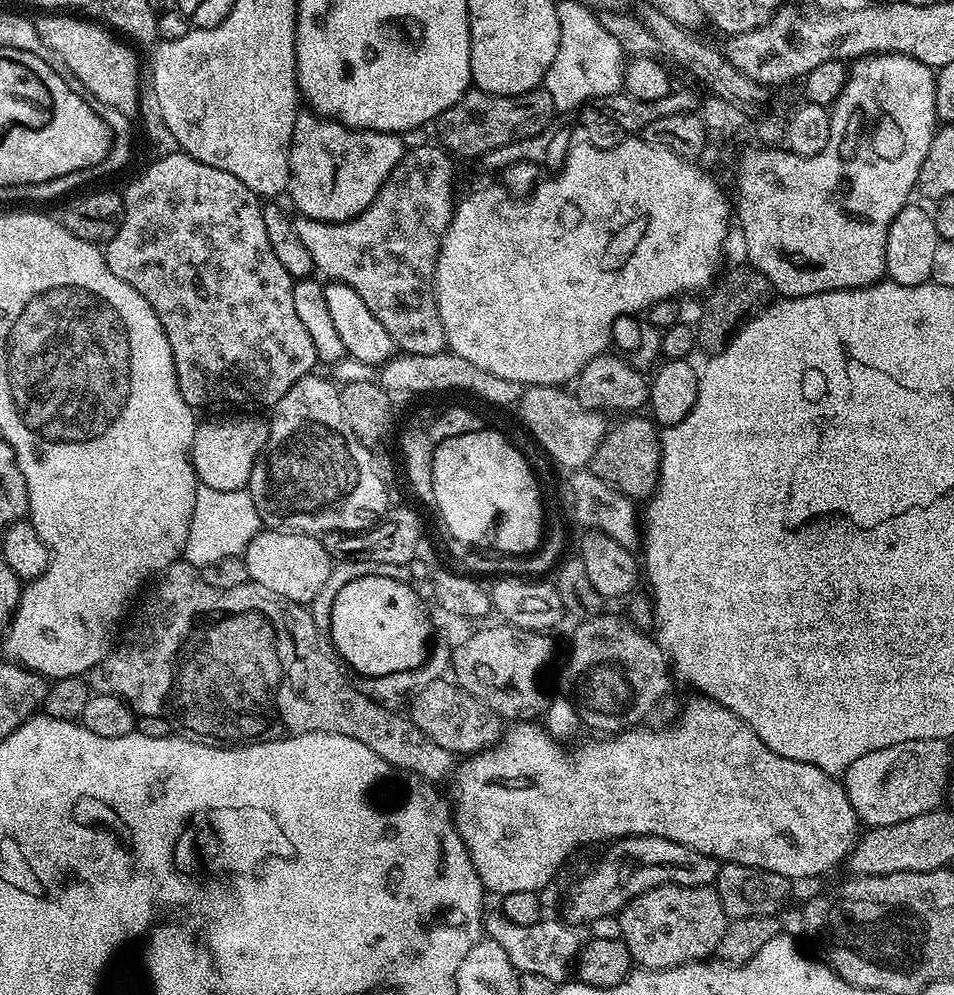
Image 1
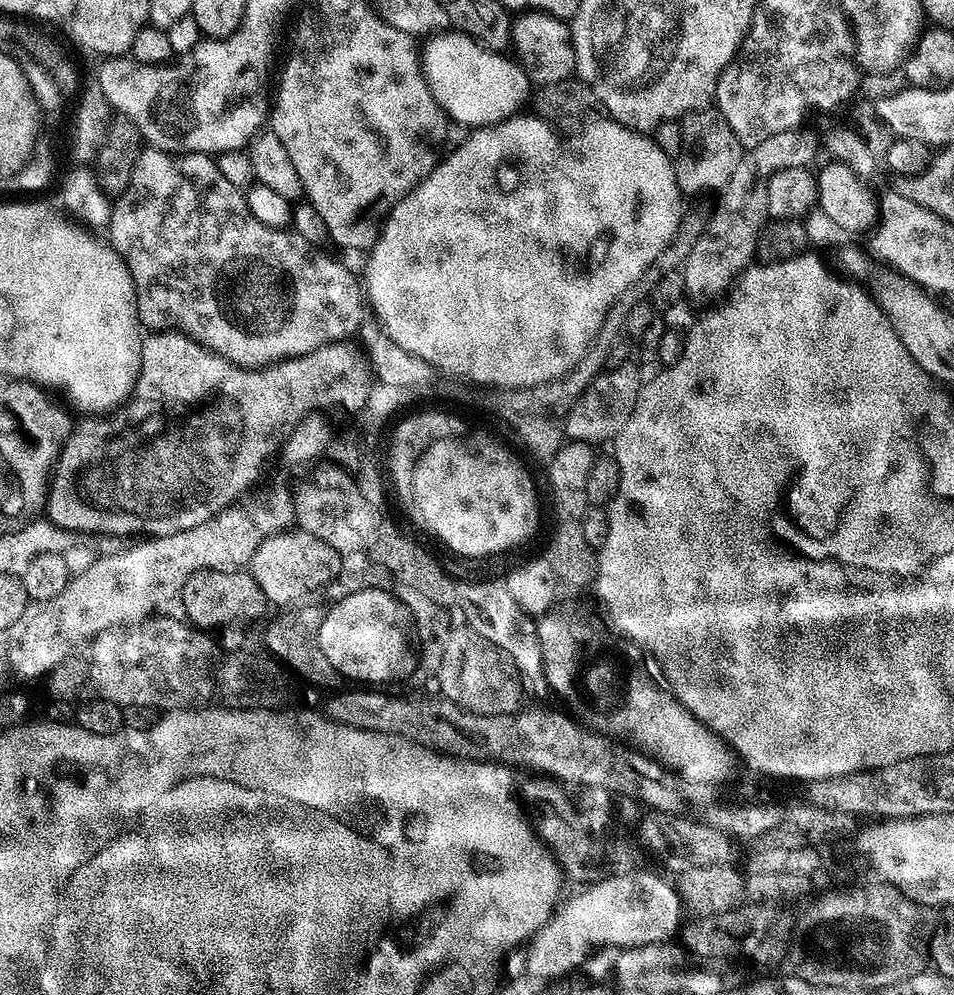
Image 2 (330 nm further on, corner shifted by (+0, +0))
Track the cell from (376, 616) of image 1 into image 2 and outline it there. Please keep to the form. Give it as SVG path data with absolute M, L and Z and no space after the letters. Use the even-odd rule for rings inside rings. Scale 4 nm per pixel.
M371 588L370 590L362 590L358 594L350 594L350 598L342 598L341 600L335 601L324 613L324 621L322 622L320 645L322 650L330 658L331 665L334 666L335 670L338 670L344 677L345 681L355 682L360 686L392 686L395 680L401 680L401 682L407 681L408 676L417 665L417 653L412 653L412 644L408 641L408 630L410 634L410 615L408 605L400 599L396 594L383 588Z

